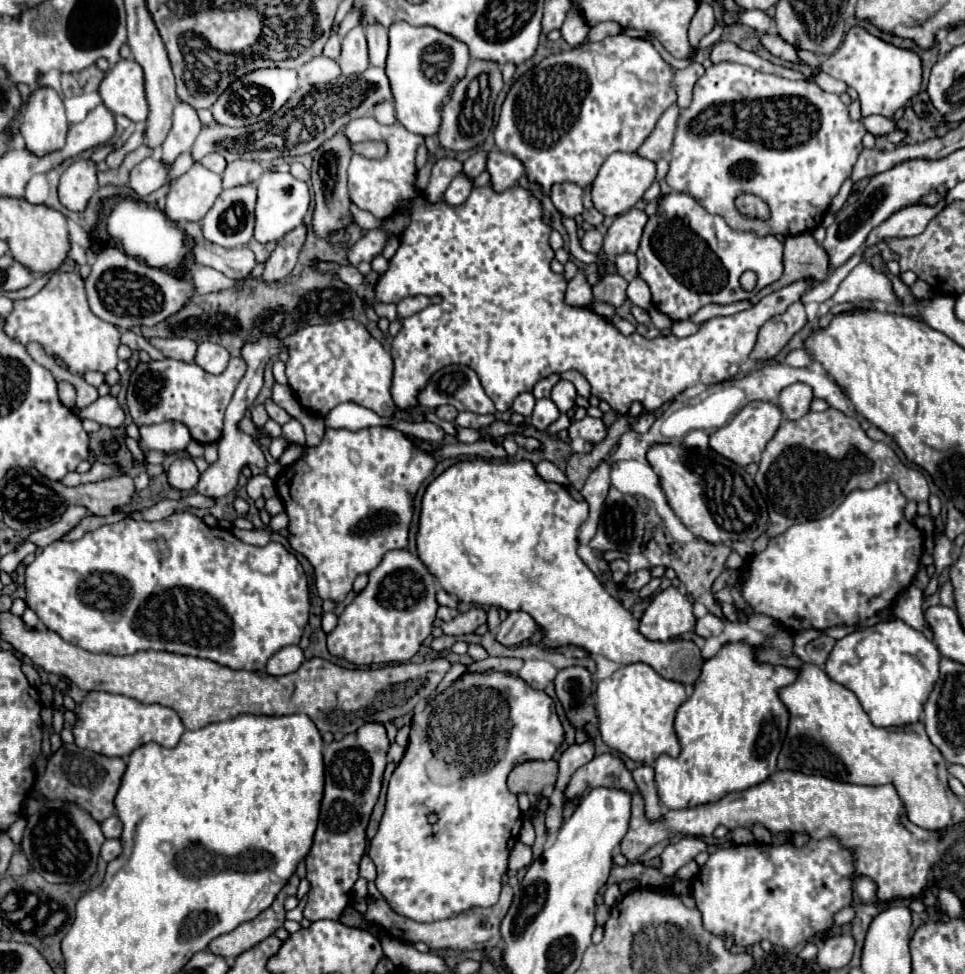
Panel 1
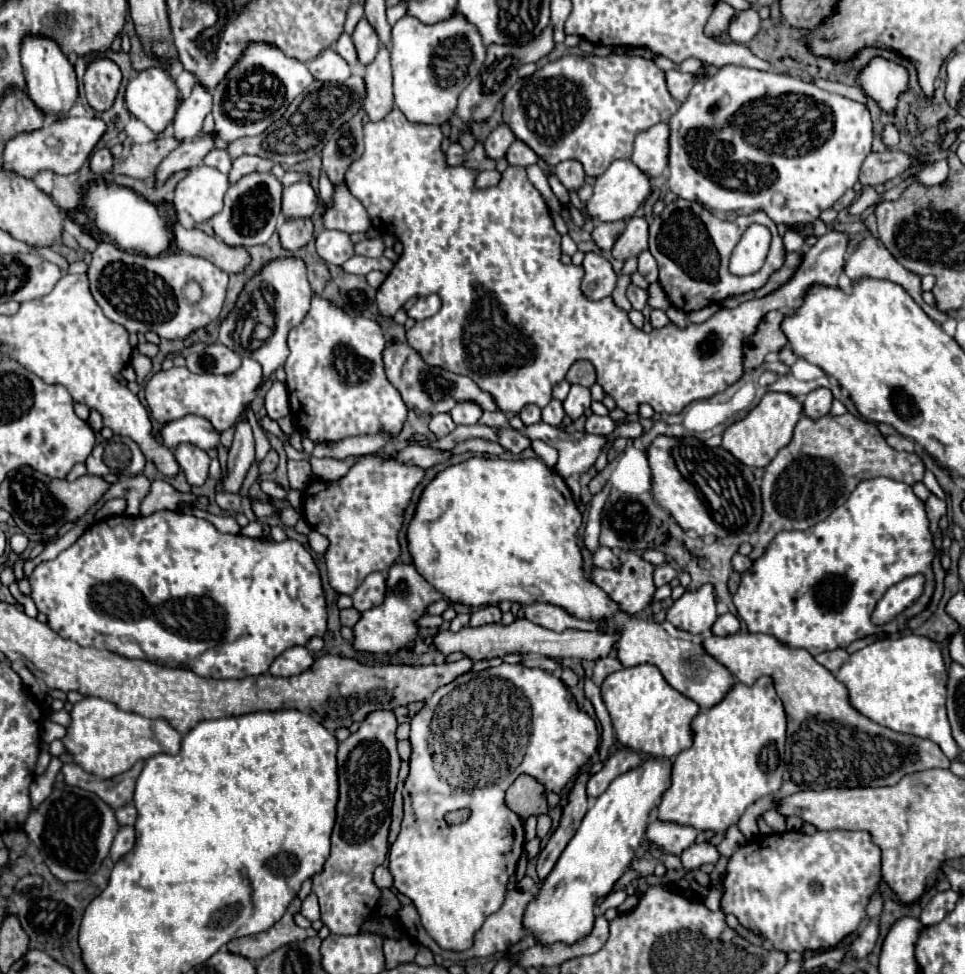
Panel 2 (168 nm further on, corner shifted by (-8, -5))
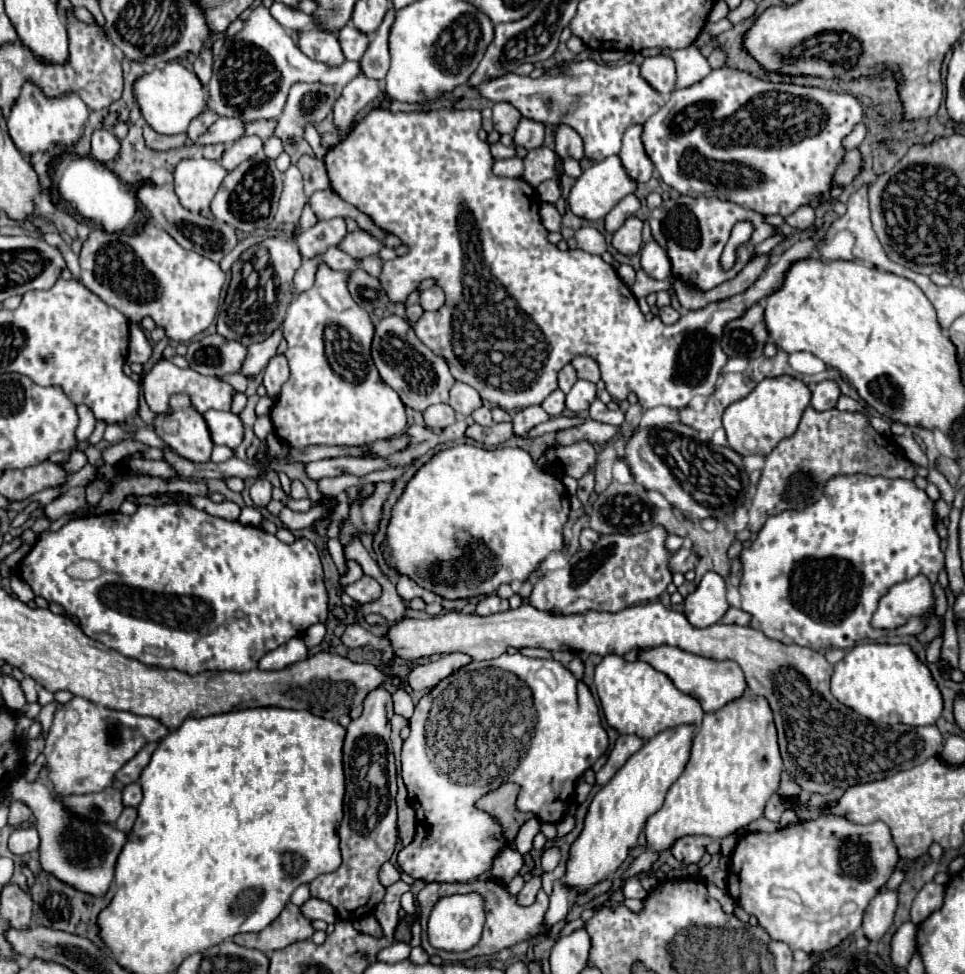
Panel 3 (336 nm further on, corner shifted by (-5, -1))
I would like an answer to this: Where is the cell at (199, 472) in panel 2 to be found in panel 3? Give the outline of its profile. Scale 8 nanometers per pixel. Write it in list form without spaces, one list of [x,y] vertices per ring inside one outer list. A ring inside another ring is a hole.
[[[172,395],[170,413],[156,415],[154,431],[170,449],[188,461],[202,463],[210,459],[214,443],[202,413],[194,409],[190,397]],[[172,423],[176,423],[176,431],[172,429]]]

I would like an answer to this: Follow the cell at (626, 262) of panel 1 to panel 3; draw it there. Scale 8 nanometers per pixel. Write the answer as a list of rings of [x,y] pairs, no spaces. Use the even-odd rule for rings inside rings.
[[[650,241],[642,247],[642,269],[660,281],[672,281],[672,269],[670,269],[670,257],[666,257],[666,249],[662,249],[656,241]]]

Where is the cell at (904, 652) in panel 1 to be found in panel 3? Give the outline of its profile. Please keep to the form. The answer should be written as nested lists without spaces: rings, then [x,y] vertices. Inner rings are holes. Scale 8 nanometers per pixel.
[[[860,643],[852,647],[846,657],[834,665],[832,675],[832,695],[846,707],[854,709],[862,717],[878,723],[904,723],[910,727],[934,725],[942,713],[942,695],[924,663],[912,653],[908,645],[880,645],[880,643]]]

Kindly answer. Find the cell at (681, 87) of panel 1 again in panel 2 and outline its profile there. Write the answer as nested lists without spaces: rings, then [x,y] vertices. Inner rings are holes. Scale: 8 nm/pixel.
[[[667,71],[665,73],[665,79],[667,79],[667,87],[669,87],[669,93],[673,95],[673,99],[677,103],[685,101],[685,97],[689,97],[689,89],[693,89],[693,85],[697,83],[697,77],[691,75],[691,73],[681,73],[681,71]]]

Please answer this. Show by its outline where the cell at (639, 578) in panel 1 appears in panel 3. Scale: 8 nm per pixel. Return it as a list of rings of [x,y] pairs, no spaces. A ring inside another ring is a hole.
[[[684,545],[680,551],[676,551],[674,553],[674,557],[670,559],[670,569],[672,569],[672,573],[686,573],[686,571],[690,571],[690,569],[694,569],[696,567],[696,563],[698,563],[698,553],[692,549],[692,547],[688,547],[688,545]]]

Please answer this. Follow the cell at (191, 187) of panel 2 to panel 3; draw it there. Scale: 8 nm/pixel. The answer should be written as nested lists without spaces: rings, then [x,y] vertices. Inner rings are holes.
[[[204,157],[184,159],[174,169],[174,185],[180,203],[200,213],[210,207],[222,179],[226,177],[226,169],[218,161],[210,161]]]

